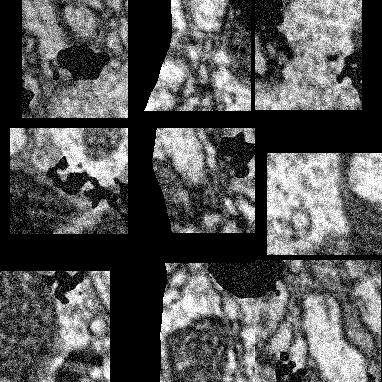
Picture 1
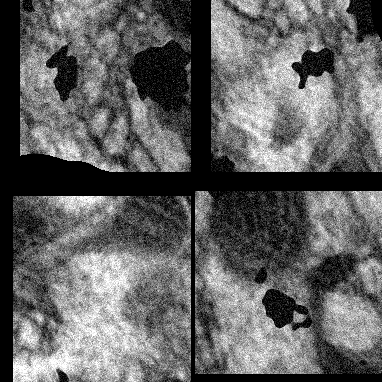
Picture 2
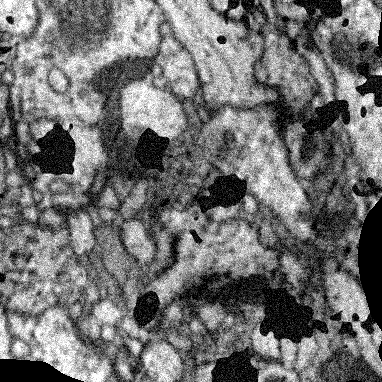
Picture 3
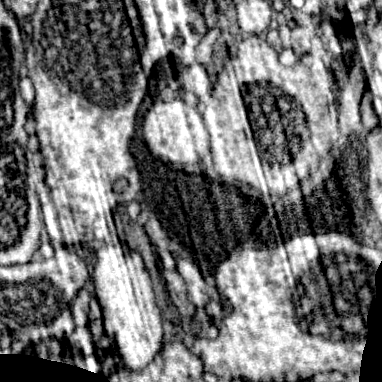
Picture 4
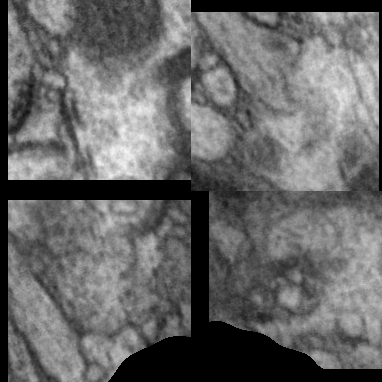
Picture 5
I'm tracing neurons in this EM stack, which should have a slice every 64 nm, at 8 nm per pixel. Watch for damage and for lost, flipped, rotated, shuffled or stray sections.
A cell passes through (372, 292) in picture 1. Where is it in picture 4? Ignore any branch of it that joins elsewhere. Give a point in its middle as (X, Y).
(178, 293)

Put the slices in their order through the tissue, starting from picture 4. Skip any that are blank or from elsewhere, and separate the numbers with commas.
4, 1, 2, 5, 3

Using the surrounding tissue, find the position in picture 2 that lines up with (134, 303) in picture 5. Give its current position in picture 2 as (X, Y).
(85, 97)

